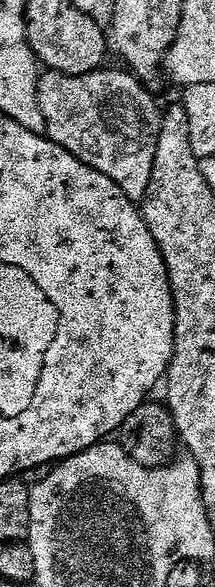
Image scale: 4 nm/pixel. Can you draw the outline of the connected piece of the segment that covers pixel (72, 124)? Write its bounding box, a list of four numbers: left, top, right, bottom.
[41,70,162,201]

